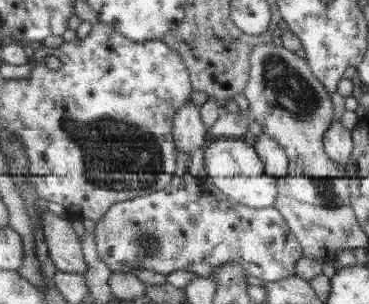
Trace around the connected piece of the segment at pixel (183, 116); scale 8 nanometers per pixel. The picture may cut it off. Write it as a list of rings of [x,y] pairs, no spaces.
[[[189,99],[175,118],[173,138],[174,143],[177,144],[177,151],[193,153],[200,150],[207,143],[209,130],[202,123],[200,107],[194,105]]]

